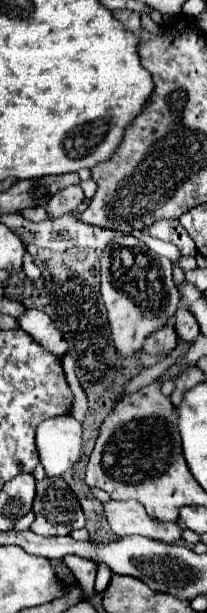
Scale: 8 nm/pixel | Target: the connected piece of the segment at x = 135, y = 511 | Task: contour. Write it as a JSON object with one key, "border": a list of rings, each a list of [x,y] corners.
{"border":[[[107,501],[103,503],[103,511],[111,531],[117,537],[143,535],[163,543],[175,543],[181,539],[181,529],[177,523],[155,521],[137,501]]]}

